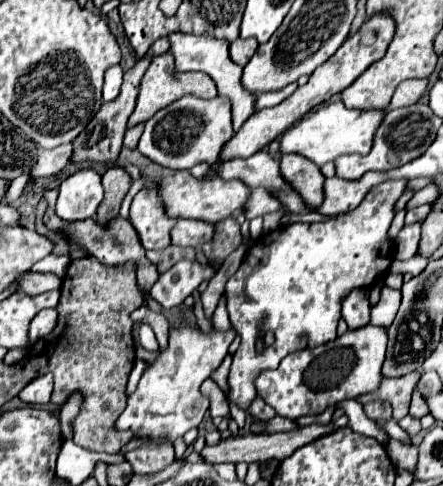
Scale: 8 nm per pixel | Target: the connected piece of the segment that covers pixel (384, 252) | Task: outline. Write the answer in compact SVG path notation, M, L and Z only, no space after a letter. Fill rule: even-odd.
M407 179L399 181L385 181L379 183L365 195L361 205L345 215L339 215L329 221L314 223L295 223L287 227L277 227L275 231L263 233L259 239L251 243L247 249L241 267L237 273L227 281L227 311L231 319L231 327L239 333L241 345L233 355L233 365L229 373L229 397L241 409L249 407L255 399L253 381L257 373L265 369L277 369L281 359L299 349L311 349L323 343L333 341L337 335L337 323L341 319L341 303L349 291L357 287L371 287L383 273L389 271L391 263L381 263L381 259L391 257L391 239L387 235L391 221L395 217L395 203L403 195L407 187ZM265 331L273 331L275 341L259 351L255 347L257 339L265 335Z

